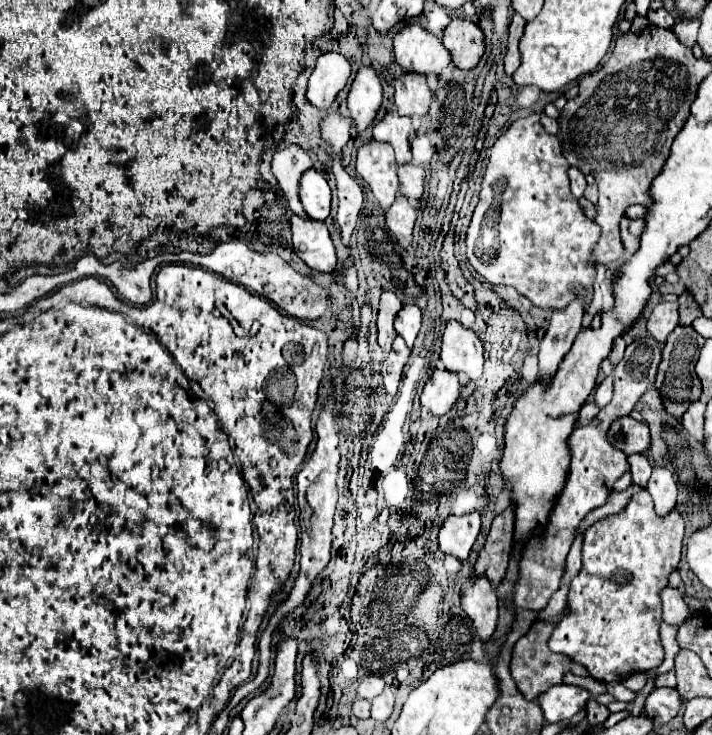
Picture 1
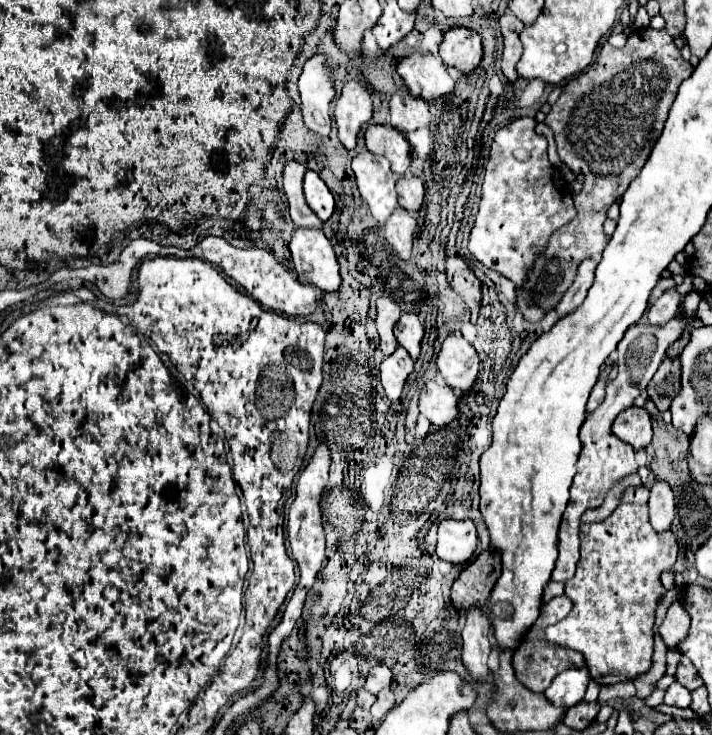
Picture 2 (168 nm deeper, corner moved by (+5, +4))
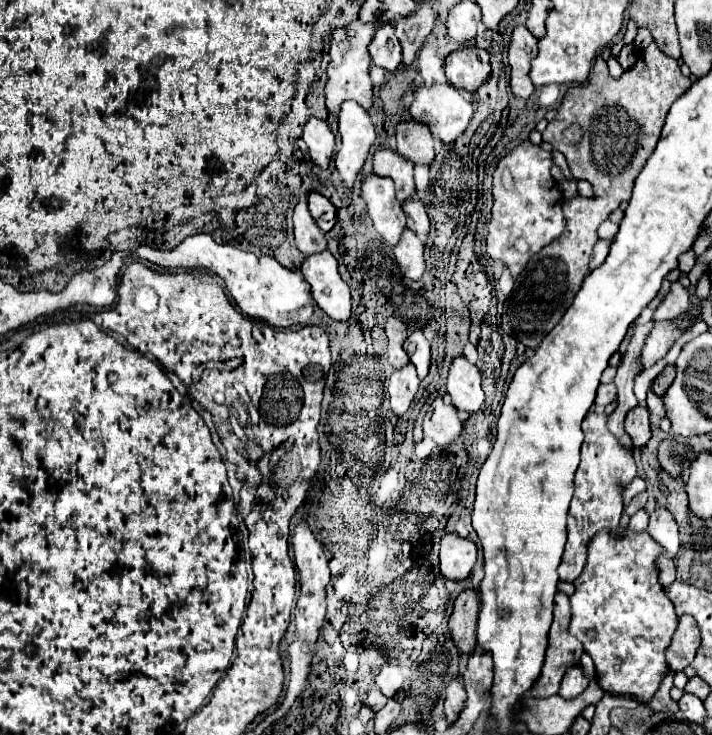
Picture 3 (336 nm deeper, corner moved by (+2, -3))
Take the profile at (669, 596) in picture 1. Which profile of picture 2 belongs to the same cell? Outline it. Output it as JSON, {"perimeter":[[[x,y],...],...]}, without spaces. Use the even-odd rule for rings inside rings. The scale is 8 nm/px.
{"perimeter":[[[678,601],[672,603],[664,623],[658,629],[662,641],[666,643],[668,649],[676,649],[678,643],[682,643],[682,639],[686,639],[688,629],[690,629],[690,615],[684,611],[684,607]]]}

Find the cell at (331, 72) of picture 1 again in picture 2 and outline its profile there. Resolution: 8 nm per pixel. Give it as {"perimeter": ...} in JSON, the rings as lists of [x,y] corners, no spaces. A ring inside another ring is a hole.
{"perimeter":[[[314,55],[306,61],[298,83],[304,125],[320,137],[330,133],[330,101],[334,97],[330,75],[332,67],[326,67],[324,55]]]}

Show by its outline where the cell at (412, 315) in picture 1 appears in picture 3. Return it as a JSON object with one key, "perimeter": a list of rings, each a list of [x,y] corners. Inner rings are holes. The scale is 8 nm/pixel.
{"perimeter":[[[415,330],[409,334],[409,338],[405,340],[405,352],[409,354],[411,362],[417,368],[419,378],[425,378],[429,372],[429,354],[431,354],[431,344],[429,340],[423,336],[421,330]]]}

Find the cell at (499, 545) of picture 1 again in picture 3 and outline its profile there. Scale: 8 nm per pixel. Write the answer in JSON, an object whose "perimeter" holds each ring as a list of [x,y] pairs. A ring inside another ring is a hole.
{"perimeter":[[[475,588],[463,590],[453,606],[453,614],[449,618],[449,632],[459,646],[461,654],[473,652],[477,646],[477,620],[479,620],[479,610],[481,610],[481,600],[479,592]]]}

